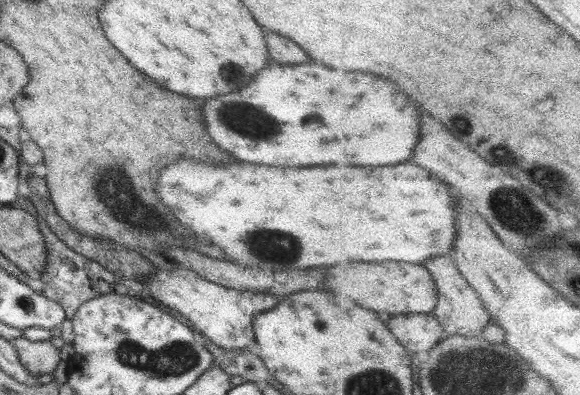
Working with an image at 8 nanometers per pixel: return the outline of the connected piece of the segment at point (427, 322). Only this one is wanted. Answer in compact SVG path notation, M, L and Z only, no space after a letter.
M434 313L392 315L387 324L409 351L421 357L447 337Z

